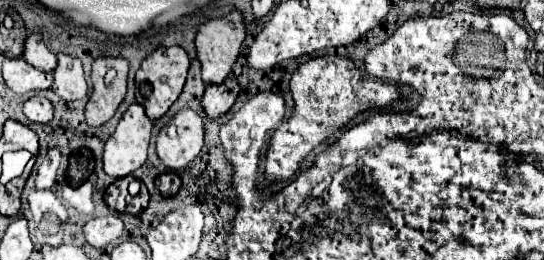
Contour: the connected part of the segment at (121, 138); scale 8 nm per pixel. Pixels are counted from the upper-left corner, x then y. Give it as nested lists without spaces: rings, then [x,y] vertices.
[[[138,103],[130,105],[104,145],[104,171],[114,179],[136,171],[146,161],[150,131],[152,121],[146,117],[144,107]]]

